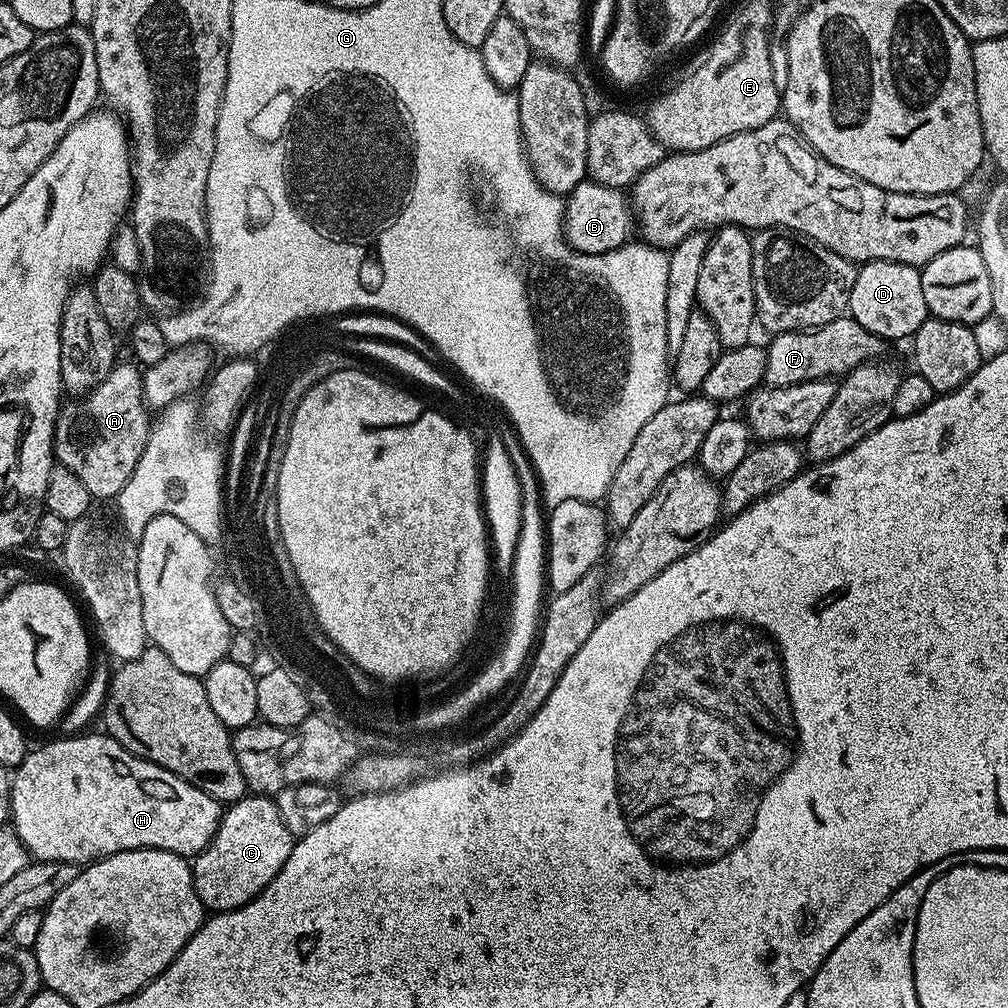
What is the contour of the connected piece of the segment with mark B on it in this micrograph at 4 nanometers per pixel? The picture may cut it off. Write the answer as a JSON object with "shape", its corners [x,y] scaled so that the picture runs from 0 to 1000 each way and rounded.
{"shape":[[[580,177],[569,185],[560,200],[560,237],[570,250],[597,252],[610,246],[620,245],[629,230],[629,211],[625,198],[614,187],[595,183]]]}

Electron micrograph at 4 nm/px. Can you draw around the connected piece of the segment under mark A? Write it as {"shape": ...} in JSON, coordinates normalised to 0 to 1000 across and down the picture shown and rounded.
{"shape":[[[116,360],[96,385],[85,393],[68,396],[56,413],[55,459],[76,472],[96,497],[118,493],[121,482],[133,470],[133,462],[137,462],[137,454],[141,454],[141,446],[145,446],[149,409],[141,391],[142,378],[134,360]]]}

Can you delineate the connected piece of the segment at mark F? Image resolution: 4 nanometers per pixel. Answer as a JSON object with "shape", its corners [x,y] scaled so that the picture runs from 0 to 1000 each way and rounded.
{"shape":[[[844,313],[832,313],[814,325],[797,329],[772,329],[761,338],[758,381],[763,385],[782,385],[805,377],[836,375],[852,361],[868,358],[875,344],[872,333],[863,331]]]}

